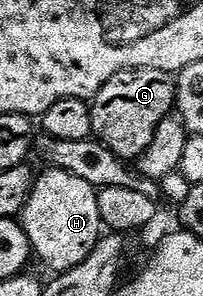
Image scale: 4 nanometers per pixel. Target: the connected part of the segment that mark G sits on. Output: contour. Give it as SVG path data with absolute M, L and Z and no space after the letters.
M137 67L134 71L120 71L99 89L99 93L91 100L91 121L93 122L93 135L115 157L126 161L136 161L151 145L155 137L155 129L159 129L159 121L163 121L174 110L177 102L177 84L174 76L168 71L151 69L150 67Z

